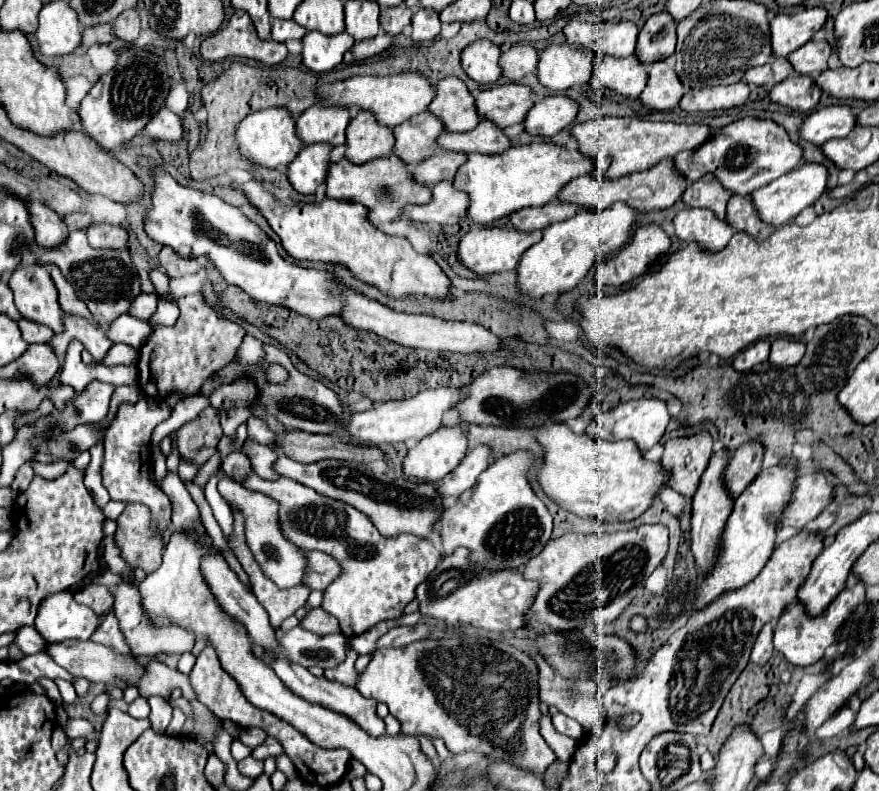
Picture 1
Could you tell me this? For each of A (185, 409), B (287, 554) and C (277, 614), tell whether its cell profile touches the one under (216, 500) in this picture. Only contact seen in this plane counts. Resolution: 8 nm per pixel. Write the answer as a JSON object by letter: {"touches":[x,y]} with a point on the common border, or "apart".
{"A":"apart","B":{"touches":[221,495]},"C":{"touches":[232,526]}}

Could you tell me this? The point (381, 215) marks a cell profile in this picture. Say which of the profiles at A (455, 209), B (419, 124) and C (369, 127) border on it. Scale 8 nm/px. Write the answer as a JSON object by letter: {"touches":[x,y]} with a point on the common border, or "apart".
{"A":{"touches":[417,204]},"B":{"touches":[400,159]},"C":{"touches":[366,161]}}

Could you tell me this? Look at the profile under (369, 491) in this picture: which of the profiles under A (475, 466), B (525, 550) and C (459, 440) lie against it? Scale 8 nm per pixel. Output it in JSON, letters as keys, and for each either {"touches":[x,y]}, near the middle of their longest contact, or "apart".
{"A":{"touches":[439,493]},"B":{"touches":[437,522]},"C":{"touches":[416,481]}}

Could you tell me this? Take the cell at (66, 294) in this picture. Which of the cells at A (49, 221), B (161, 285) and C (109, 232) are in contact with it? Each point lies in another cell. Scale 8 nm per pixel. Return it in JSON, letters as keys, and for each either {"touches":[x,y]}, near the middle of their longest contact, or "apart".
{"A":"apart","B":"apart","C":"apart"}

